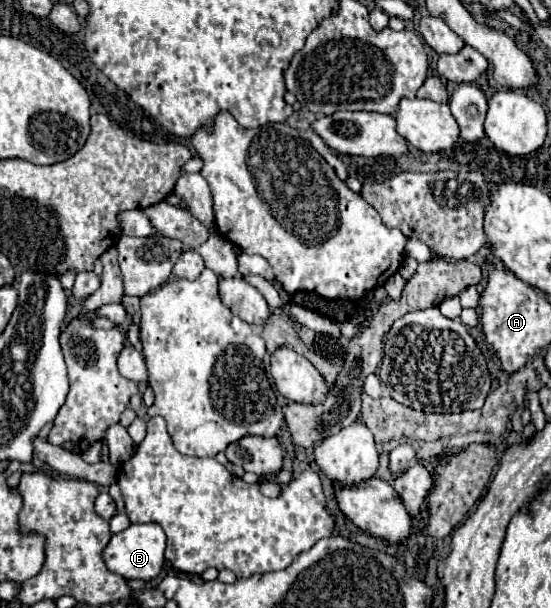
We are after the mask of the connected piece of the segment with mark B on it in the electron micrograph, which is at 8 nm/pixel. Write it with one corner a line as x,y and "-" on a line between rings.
132,523
126,531
112,535
108,547
104,549
104,561
112,573
118,573
126,579
150,581
162,573
164,549
166,549
166,535
164,535
160,525
156,525
156,523
146,523
146,525

